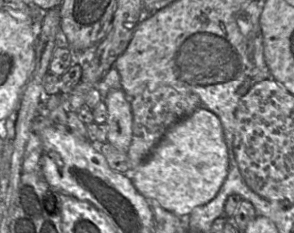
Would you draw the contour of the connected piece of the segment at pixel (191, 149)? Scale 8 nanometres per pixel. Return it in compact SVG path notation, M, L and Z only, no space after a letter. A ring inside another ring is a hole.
M201 106L166 131L150 155L132 170L130 179L136 190L148 201L157 201L175 215L188 217L196 207L208 203L217 195L227 173L228 155L221 122L214 113Z

